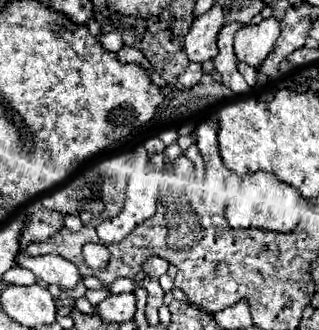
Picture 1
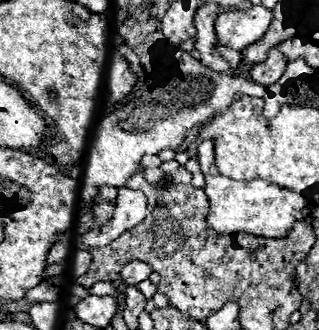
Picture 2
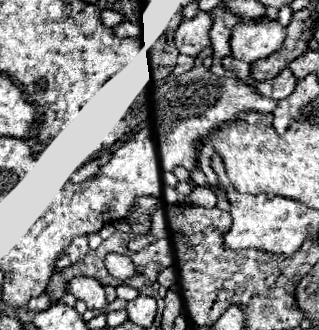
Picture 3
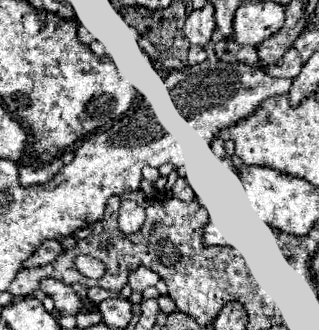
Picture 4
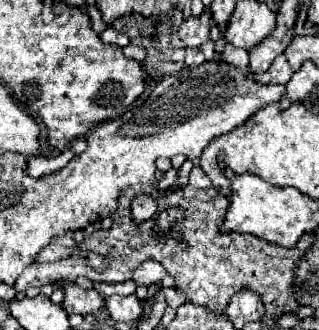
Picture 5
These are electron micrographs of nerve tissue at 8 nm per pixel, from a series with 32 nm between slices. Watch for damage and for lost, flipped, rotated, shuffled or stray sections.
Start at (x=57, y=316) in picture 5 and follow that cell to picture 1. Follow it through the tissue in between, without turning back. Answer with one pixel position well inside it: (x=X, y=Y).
(x=30, y=306)

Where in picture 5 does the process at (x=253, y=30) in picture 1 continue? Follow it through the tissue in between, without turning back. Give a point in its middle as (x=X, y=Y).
(x=251, y=24)

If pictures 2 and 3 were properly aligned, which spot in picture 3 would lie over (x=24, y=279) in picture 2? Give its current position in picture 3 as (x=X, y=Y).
(x=29, y=287)

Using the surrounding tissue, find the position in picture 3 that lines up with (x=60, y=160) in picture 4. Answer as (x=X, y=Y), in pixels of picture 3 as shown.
(x=96, y=159)

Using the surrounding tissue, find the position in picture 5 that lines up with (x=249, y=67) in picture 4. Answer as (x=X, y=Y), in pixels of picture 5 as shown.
(x=243, y=71)

